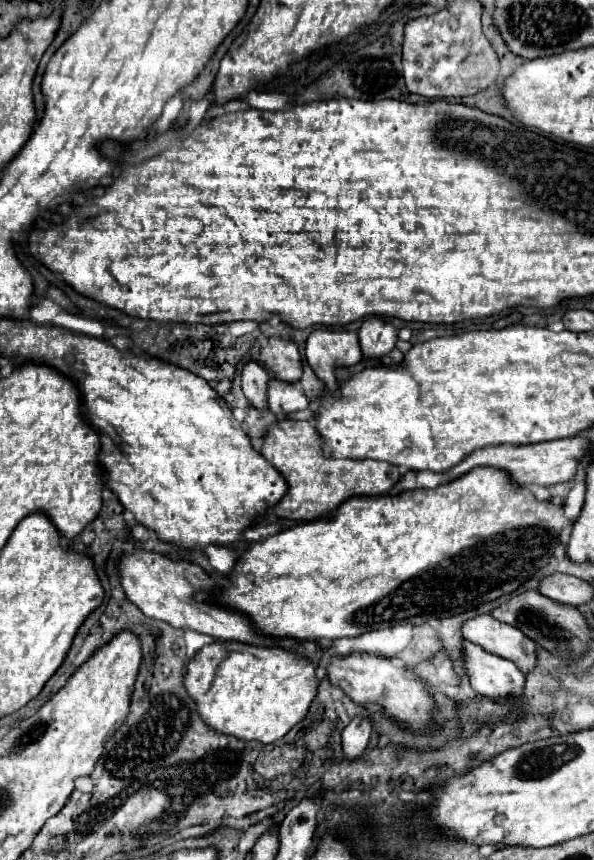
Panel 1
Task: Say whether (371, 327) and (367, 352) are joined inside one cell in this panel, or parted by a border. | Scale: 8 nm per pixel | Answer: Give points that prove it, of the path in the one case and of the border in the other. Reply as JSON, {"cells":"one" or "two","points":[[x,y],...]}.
{"cells":"one","points":[[365,333]]}

